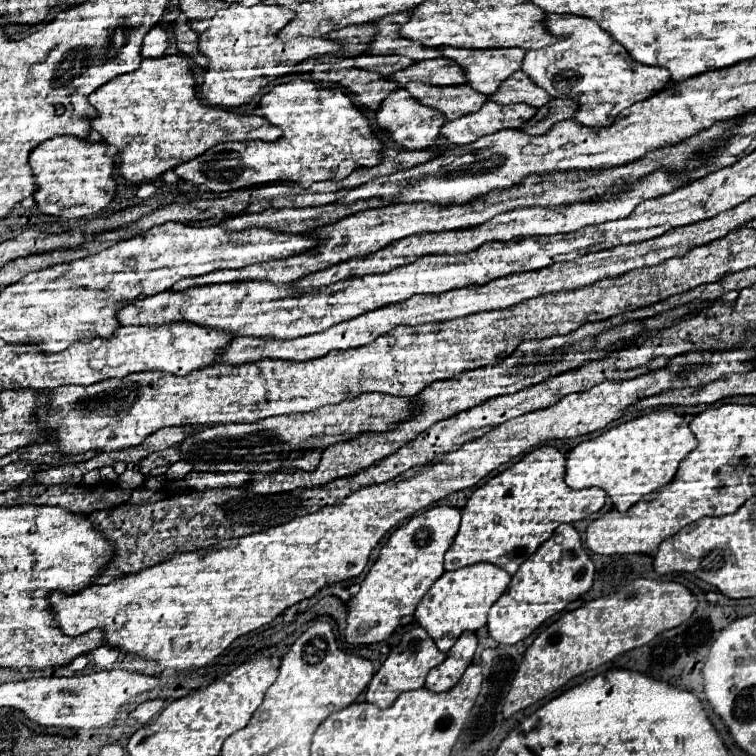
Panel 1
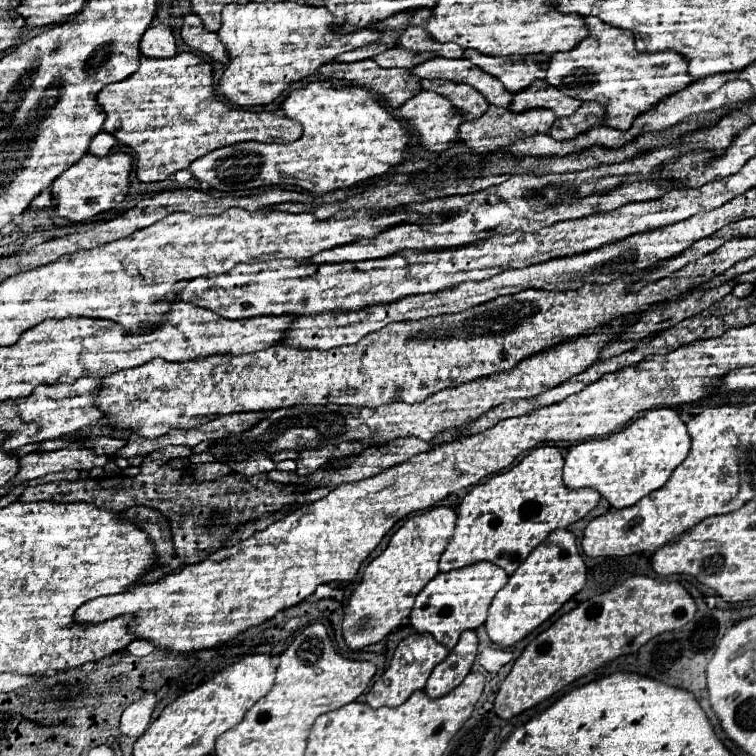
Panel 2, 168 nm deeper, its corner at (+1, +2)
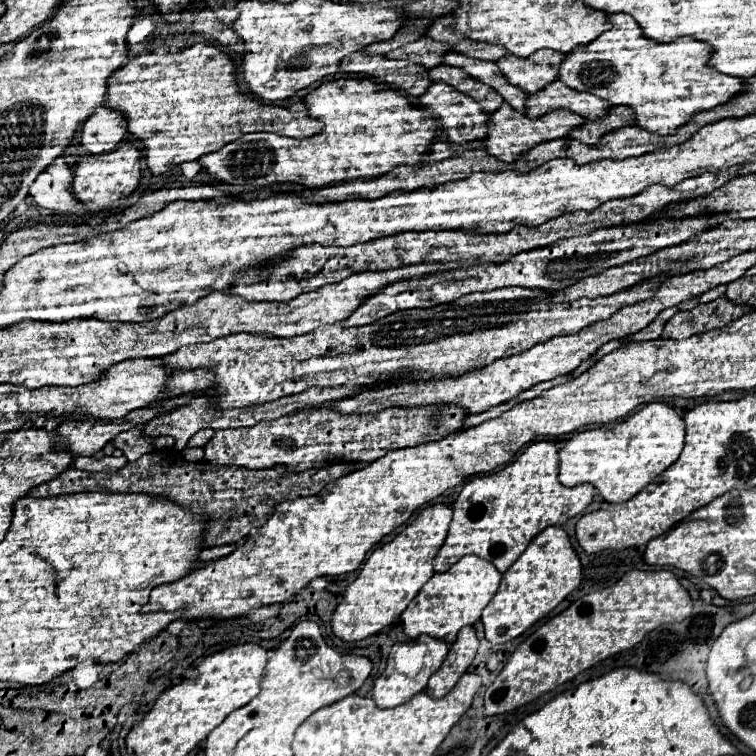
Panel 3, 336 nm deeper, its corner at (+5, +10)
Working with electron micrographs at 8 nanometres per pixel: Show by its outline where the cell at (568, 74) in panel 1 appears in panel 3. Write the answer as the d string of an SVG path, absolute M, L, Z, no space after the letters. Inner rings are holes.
M609 14L607 20L611 28L605 34L589 42L585 48L575 48L573 52L569 52L569 56L565 56L565 60L561 62L559 80L573 90L595 94L611 104L629 106L635 114L635 120L633 120L635 126L645 128L653 134L663 134L663 136L671 134L675 132L675 128L685 124L695 112L711 110L717 104L727 102L731 96L735 96L743 88L741 78L719 74L717 70L707 66L707 60L711 54L711 48L707 44L691 38L677 38L669 44L657 44L643 36L641 28L629 14Z

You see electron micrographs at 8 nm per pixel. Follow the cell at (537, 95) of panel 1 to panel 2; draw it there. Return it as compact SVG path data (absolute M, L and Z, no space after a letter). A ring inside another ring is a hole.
M539 80L529 88L529 92L513 94L513 104L509 106L511 112L525 112L529 108L549 108L557 112L557 116L573 116L575 110L581 106L581 100L569 98L559 88L549 86L545 80Z

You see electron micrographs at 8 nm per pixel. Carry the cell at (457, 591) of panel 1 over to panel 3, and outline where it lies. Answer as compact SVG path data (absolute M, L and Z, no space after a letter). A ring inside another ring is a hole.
M463 556L447 572L435 572L429 582L419 590L419 594L411 600L411 604L403 610L401 622L405 634L411 640L415 640L419 634L429 634L443 640L445 644L453 644L457 632L463 626L475 624L481 618L481 610L495 596L499 582L501 572L493 564L479 556Z

